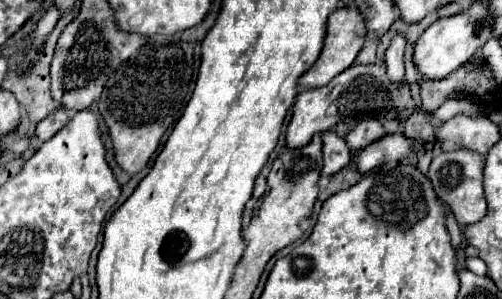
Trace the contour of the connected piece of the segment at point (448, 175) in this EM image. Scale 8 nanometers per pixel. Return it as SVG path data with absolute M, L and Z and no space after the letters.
M460 149L456 153L438 153L428 169L428 179L432 181L432 187L440 201L444 201L450 211L454 213L456 221L460 225L470 225L480 221L486 215L486 199L482 189L482 169L484 161L478 153L470 149Z

